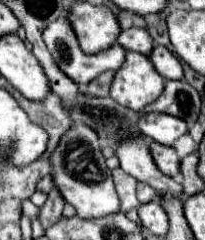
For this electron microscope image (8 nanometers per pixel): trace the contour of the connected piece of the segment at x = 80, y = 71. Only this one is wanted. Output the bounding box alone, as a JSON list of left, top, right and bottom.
[43,18,127,86]

